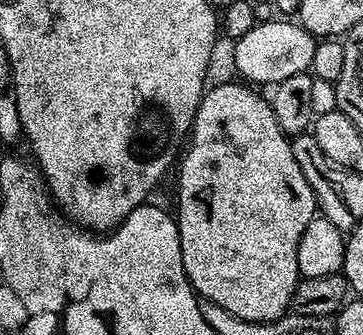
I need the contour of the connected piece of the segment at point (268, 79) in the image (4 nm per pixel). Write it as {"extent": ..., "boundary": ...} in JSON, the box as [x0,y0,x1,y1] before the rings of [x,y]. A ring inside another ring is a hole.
{"extent":[233,18,317,86],"boundary":[[[284,18],[276,19],[280,20],[259,21],[242,38],[233,43],[234,64],[243,75],[241,77],[249,83],[272,86],[290,76],[307,73],[312,67],[317,39],[298,22],[286,22],[284,20],[287,19]]]}

